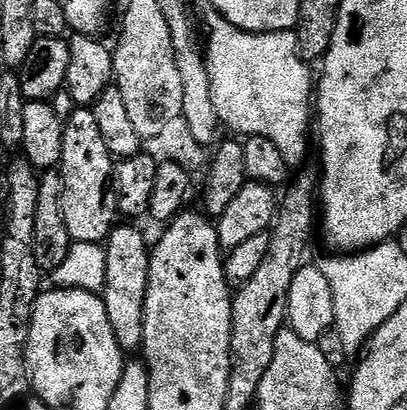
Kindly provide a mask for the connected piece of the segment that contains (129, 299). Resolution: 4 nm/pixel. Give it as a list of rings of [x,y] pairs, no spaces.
[[[124,222],[112,229],[108,235],[104,253],[106,254],[106,282],[102,299],[110,326],[114,326],[114,338],[118,338],[125,353],[139,349],[144,342],[144,307],[146,306],[146,286],[150,274],[150,244],[131,223]]]

